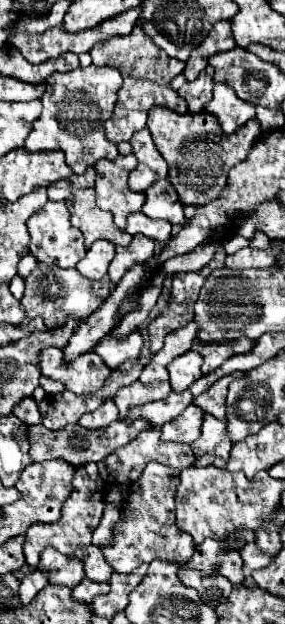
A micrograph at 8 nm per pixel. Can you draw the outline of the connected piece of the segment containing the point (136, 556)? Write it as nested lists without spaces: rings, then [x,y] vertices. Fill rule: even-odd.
[[[148,462],[142,476],[132,482],[128,498],[122,506],[122,516],[114,526],[114,538],[110,546],[102,548],[106,562],[122,574],[130,574],[142,562],[166,560],[184,566],[194,554],[192,536],[184,534],[176,526],[174,518],[174,492],[178,486],[180,470],[172,470],[160,462]]]

